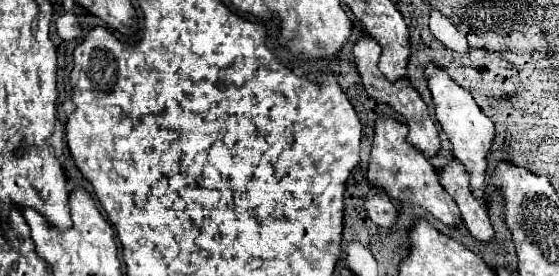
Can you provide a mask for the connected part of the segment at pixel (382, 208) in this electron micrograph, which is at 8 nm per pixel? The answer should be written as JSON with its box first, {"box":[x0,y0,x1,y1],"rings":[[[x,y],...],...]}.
{"box":[365,186,397,230],"rings":[[[373,186],[371,192],[365,200],[365,208],[367,208],[367,216],[385,230],[391,230],[397,222],[397,206],[393,204],[393,200],[385,194],[379,194]]]}

